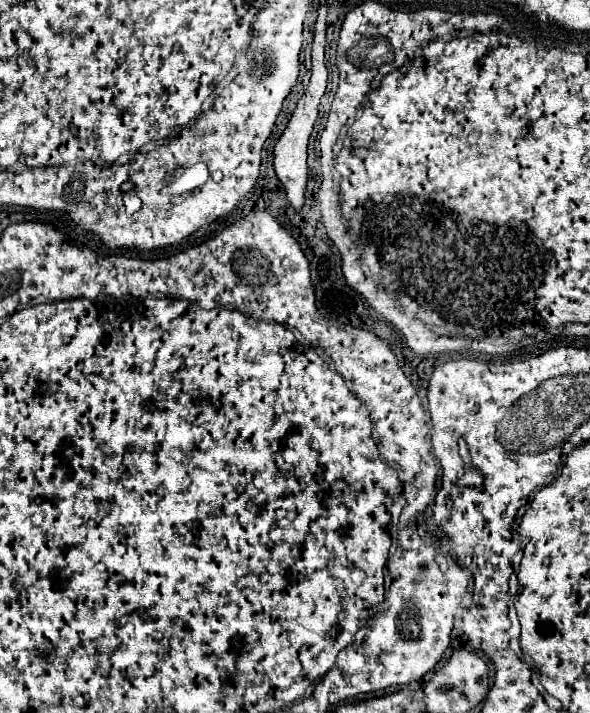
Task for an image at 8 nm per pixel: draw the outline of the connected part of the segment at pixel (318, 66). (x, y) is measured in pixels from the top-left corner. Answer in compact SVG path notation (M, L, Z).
M321 3L318 9L318 17L314 26L314 37L311 49L311 73L310 84L304 92L304 96L298 102L298 108L294 112L294 116L290 118L284 134L280 136L280 140L274 146L274 172L278 176L278 180L282 182L282 188L292 204L294 210L300 210L304 204L304 194L306 194L306 182L308 182L308 166L306 166L306 150L308 150L308 142L310 134L312 134L312 126L318 117L318 104L320 98L326 90L326 66L324 59L324 50L326 45L326 22L328 15L328 6Z

